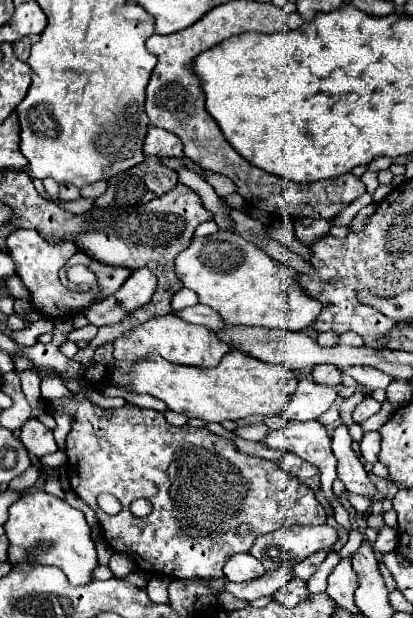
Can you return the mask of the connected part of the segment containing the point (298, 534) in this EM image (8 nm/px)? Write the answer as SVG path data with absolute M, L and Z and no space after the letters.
M282 526L270 534L258 536L250 554L258 558L268 572L282 566L296 566L310 554L334 546L338 534L332 526Z

